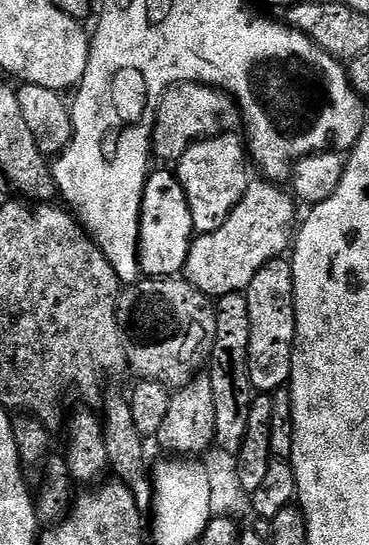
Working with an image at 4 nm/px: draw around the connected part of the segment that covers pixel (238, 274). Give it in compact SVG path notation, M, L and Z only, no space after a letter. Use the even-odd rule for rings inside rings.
M252 179L243 199L220 228L214 234L197 234L194 237L189 246L183 274L200 294L210 300L218 300L229 293L248 291L259 268L288 251L297 219L295 220L294 199L287 192L286 194L269 182ZM265 233L269 233L273 247L265 246L262 250L256 250L257 242L264 240Z

